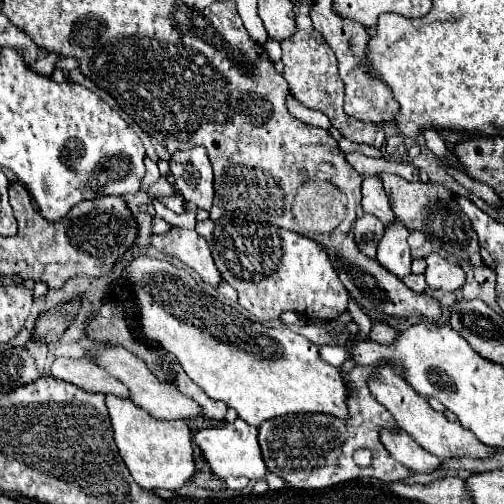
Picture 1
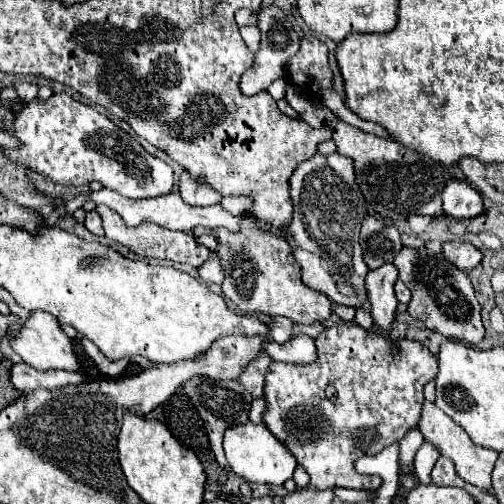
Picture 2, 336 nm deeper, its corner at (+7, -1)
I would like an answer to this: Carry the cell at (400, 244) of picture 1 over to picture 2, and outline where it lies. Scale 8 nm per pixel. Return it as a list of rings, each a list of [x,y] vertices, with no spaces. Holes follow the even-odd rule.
[[[385,263],[379,269],[369,271],[365,279],[367,299],[371,303],[371,317],[383,329],[389,329],[395,319],[397,297],[395,297],[393,287],[395,287],[397,277],[399,277],[397,267],[391,263]]]

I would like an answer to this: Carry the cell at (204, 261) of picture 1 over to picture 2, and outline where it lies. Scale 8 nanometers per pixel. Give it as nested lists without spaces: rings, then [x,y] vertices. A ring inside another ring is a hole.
[[[97,207],[97,211],[101,213],[101,219],[103,219],[105,237],[109,241],[117,241],[117,243],[129,247],[139,257],[147,257],[147,259],[169,259],[169,261],[177,261],[177,263],[187,263],[191,267],[201,267],[209,259],[211,251],[207,247],[195,243],[195,237],[189,235],[189,233],[169,231],[169,229],[153,225],[153,223],[141,223],[137,227],[127,227],[125,221],[121,221],[121,217],[117,213],[113,213],[109,207]]]

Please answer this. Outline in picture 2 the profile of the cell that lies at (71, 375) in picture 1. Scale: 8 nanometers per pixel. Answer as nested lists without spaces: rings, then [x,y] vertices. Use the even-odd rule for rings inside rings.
[[[17,363],[11,367],[11,381],[17,391],[29,393],[33,389],[55,389],[69,383],[77,385],[85,381],[85,375],[77,371],[37,371],[27,363]]]

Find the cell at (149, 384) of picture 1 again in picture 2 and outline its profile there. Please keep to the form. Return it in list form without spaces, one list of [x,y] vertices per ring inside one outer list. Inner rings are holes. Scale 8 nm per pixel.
[[[33,313],[19,335],[13,339],[13,349],[21,355],[25,363],[29,363],[35,369],[67,369],[67,371],[79,371],[81,363],[73,351],[73,341],[63,331],[57,317],[51,313]]]

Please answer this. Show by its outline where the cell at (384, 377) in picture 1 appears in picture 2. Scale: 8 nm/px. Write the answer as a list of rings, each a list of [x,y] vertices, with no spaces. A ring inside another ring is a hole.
[[[423,403],[423,415],[421,415],[421,425],[419,425],[421,433],[425,435],[425,441],[429,441],[441,457],[447,457],[453,461],[457,475],[465,481],[471,483],[479,489],[491,489],[491,471],[493,465],[497,461],[497,451],[485,449],[485,447],[477,447],[469,435],[465,433],[463,427],[459,427],[451,417],[447,417],[445,413],[441,413],[441,409],[437,409],[433,403]]]

